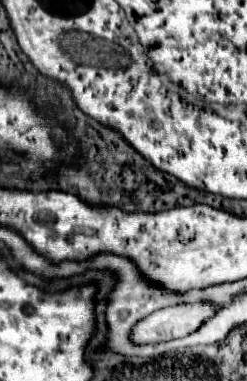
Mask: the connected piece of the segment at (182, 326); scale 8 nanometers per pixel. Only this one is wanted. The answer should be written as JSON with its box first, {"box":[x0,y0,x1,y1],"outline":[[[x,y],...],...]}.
{"box":[132,300,220,344],"outline":[[[210,300],[182,302],[168,308],[160,308],[140,320],[132,330],[132,340],[138,344],[164,342],[188,336],[198,330],[208,318],[212,318],[220,306]]]}

